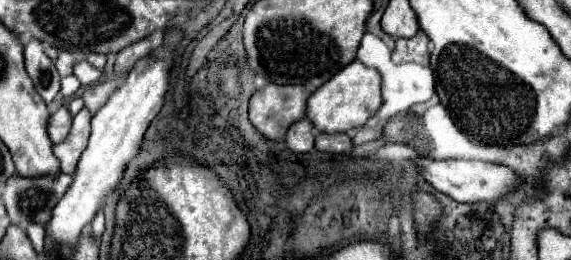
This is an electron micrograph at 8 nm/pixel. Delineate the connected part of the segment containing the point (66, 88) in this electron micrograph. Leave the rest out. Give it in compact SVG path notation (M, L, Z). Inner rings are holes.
M66 76L66 78L62 78L62 90L60 90L62 96L72 98L78 88L80 88L80 80L78 80L76 76Z

